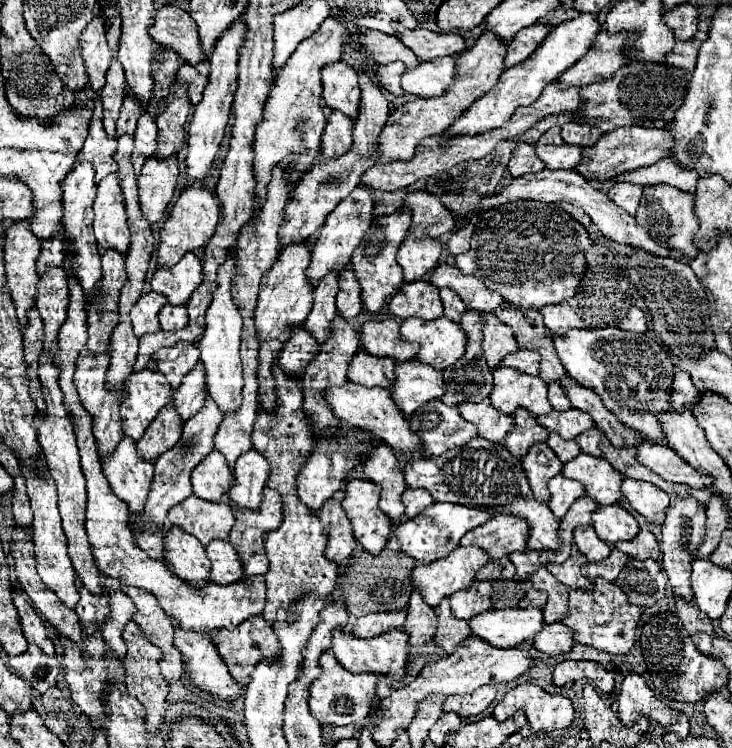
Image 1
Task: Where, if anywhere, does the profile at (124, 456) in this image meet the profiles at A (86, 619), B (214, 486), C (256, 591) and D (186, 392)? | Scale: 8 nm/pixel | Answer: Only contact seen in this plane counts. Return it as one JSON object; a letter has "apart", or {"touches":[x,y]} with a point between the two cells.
{"A":"apart","B":"apart","C":{"touches":[110,486]},"D":"apart"}

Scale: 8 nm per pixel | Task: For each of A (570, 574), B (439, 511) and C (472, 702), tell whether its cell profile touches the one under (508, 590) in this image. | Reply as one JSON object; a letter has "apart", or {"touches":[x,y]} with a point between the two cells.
{"A":"apart","B":"apart","C":"apart"}

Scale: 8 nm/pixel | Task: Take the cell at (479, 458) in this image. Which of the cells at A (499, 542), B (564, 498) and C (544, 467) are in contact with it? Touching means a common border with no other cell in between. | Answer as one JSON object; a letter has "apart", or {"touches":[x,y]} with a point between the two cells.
{"A":{"touches":[520,517]},"B":{"touches":[552,512]},"C":{"touches":[529,485]}}

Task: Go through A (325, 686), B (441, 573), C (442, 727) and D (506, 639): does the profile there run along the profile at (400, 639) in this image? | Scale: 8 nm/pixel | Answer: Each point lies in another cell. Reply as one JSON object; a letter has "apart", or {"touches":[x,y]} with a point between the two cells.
{"A":{"touches":[348,669]},"B":"apart","C":"apart","D":"apart"}

